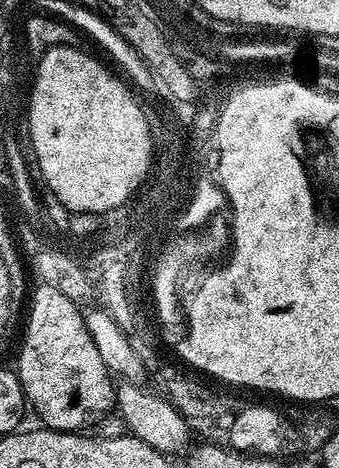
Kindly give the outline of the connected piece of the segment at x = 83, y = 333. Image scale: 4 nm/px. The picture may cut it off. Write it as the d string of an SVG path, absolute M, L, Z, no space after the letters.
M42 283L36 284L33 292L29 297L29 309L31 305L31 314L27 317L27 330L23 333L23 346L19 349L19 366L17 366L17 372L19 374L19 382L23 385L23 396L26 404L31 405L39 412L39 417L44 426L49 429L58 429L60 431L83 431L86 430L86 425L94 426L96 423L103 420L112 412L115 404L115 390L116 386L111 385L113 382L112 374L108 373L105 363L101 363L101 355L97 352L97 346L93 339L90 337L89 331L86 329L86 323L84 321L84 314L81 312L80 306L76 302L71 301L65 295L61 295L61 291L57 291L54 287L49 287Z

